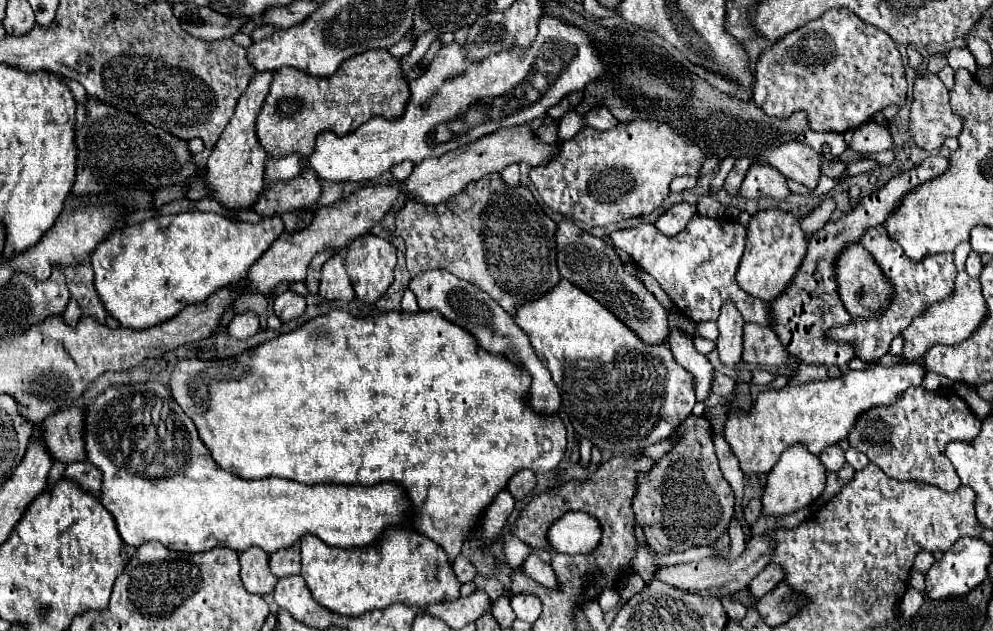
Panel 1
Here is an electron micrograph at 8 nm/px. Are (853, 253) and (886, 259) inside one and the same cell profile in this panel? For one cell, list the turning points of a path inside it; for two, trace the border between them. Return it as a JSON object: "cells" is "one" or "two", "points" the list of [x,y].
{"cells":"two","points":[[880,314],[890,305],[892,287],[888,279],[884,278],[883,272],[871,257],[871,254],[862,245],[859,245],[858,242]]}

